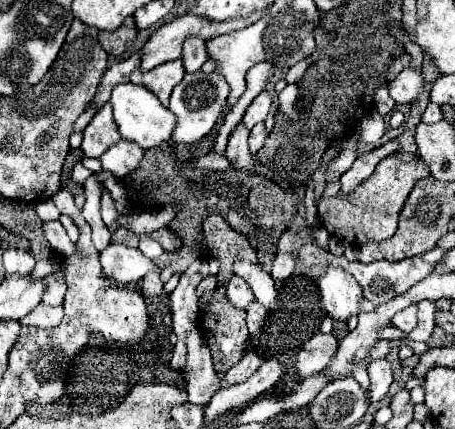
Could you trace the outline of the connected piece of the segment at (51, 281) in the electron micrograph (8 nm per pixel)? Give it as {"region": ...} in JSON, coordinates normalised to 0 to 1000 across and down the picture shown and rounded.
{"region":[[[132,634],[105,639],[101,643],[101,681],[92,690],[92,704],[110,709],[110,713],[132,713],[141,704],[141,685],[145,685],[145,657],[141,657],[136,639]]]}

